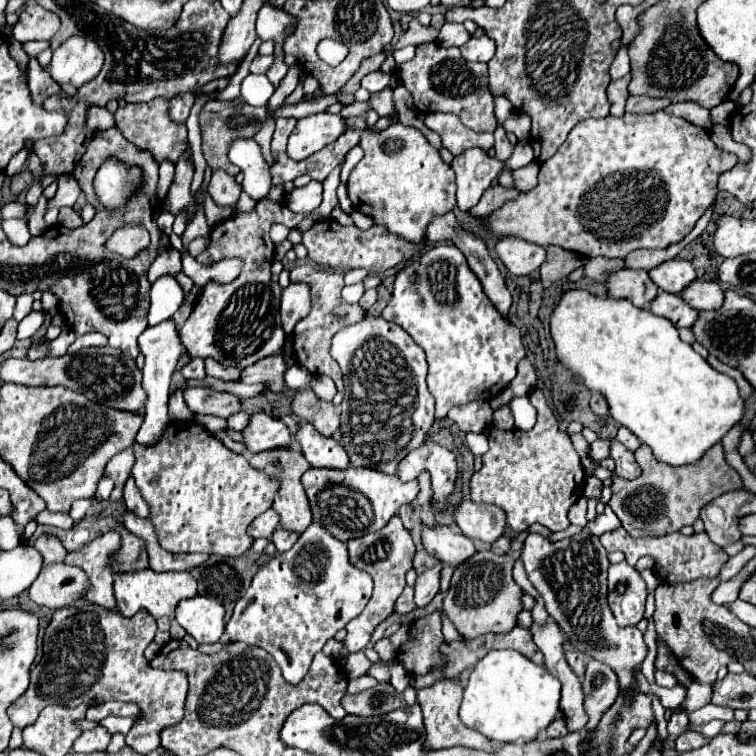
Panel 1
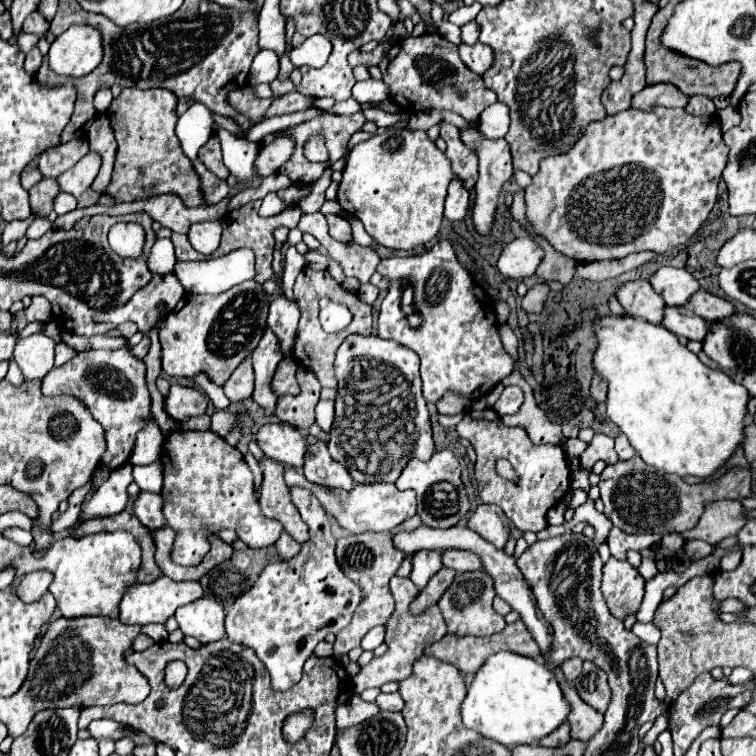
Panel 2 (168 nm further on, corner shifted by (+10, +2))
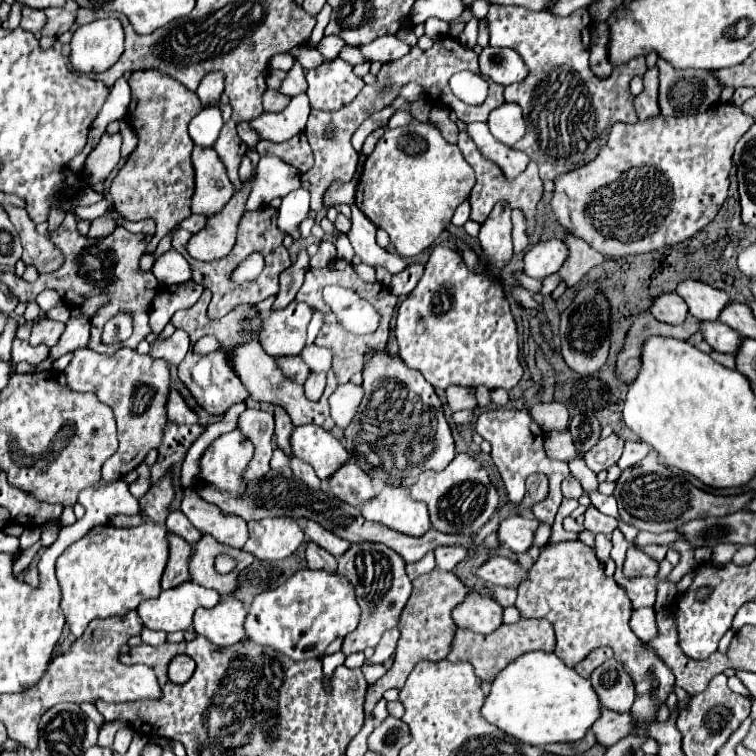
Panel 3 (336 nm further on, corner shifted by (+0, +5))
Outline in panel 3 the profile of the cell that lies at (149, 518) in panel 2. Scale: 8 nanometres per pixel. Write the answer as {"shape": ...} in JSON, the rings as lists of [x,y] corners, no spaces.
{"shape":[[[170,511],[166,525],[168,525],[168,529],[170,529],[172,533],[180,535],[180,537],[186,539],[190,545],[198,543],[200,537],[202,537],[202,533],[188,521],[188,517],[186,517],[182,511]]]}

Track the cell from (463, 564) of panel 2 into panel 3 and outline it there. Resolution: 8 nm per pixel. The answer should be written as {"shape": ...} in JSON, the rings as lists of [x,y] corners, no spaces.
{"shape":[[[490,557],[480,569],[478,577],[488,585],[518,587],[528,577],[528,567],[520,561],[510,561],[508,557]]]}

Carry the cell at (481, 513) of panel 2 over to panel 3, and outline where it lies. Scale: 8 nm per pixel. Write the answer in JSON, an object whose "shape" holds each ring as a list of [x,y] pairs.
{"shape":[[[510,515],[500,523],[500,541],[514,551],[516,555],[526,553],[532,543],[534,543],[534,533],[540,527],[540,523],[536,519],[530,517],[522,517],[522,515]]]}

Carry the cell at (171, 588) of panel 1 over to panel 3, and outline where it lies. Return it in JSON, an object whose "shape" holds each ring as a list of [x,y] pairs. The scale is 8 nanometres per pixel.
{"shape":[[[186,581],[180,587],[162,591],[156,599],[144,601],[138,607],[138,615],[148,629],[164,633],[186,631],[198,607],[214,607],[218,601],[220,595],[214,589]]]}

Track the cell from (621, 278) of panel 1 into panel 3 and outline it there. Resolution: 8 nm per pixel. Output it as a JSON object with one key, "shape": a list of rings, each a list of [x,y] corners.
{"shape":[[[668,293],[668,295],[660,295],[654,301],[654,305],[650,307],[650,313],[662,323],[682,325],[688,315],[688,305],[676,293]]]}

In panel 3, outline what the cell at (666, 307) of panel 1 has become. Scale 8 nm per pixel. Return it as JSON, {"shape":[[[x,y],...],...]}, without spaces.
{"shape":[[[710,321],[710,323],[700,323],[700,331],[704,333],[706,343],[720,353],[728,353],[728,355],[736,355],[742,343],[740,333],[736,333],[734,329],[730,329],[728,325],[720,323],[720,321]]]}

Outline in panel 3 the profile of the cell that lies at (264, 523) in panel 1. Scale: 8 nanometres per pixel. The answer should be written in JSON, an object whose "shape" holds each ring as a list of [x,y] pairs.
{"shape":[[[274,517],[248,523],[250,537],[242,551],[252,553],[260,561],[280,561],[296,553],[304,543],[304,531],[296,519]]]}

